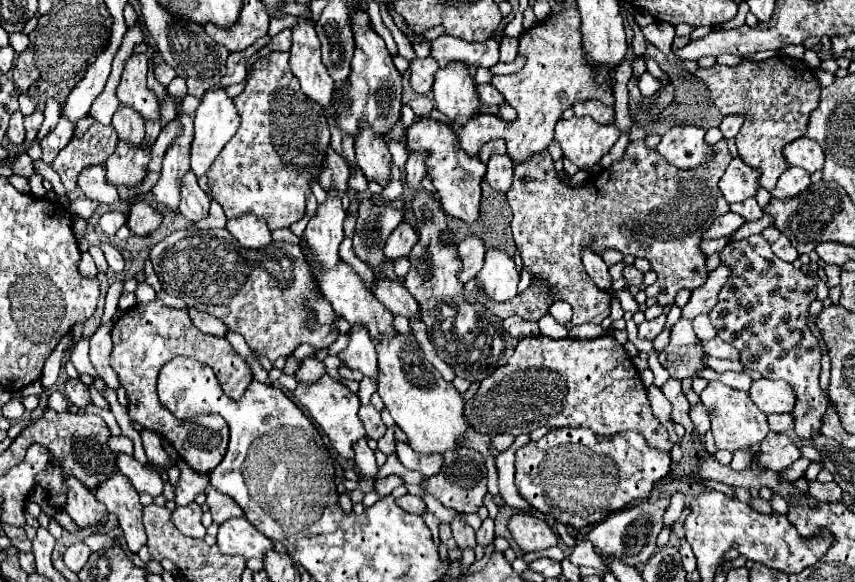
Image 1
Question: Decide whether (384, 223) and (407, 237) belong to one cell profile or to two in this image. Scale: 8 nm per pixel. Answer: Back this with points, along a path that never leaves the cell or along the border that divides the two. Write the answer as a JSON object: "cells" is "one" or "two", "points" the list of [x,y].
{"cells":"two","points":[[391,262],[385,256],[385,244],[391,232],[404,219]]}

